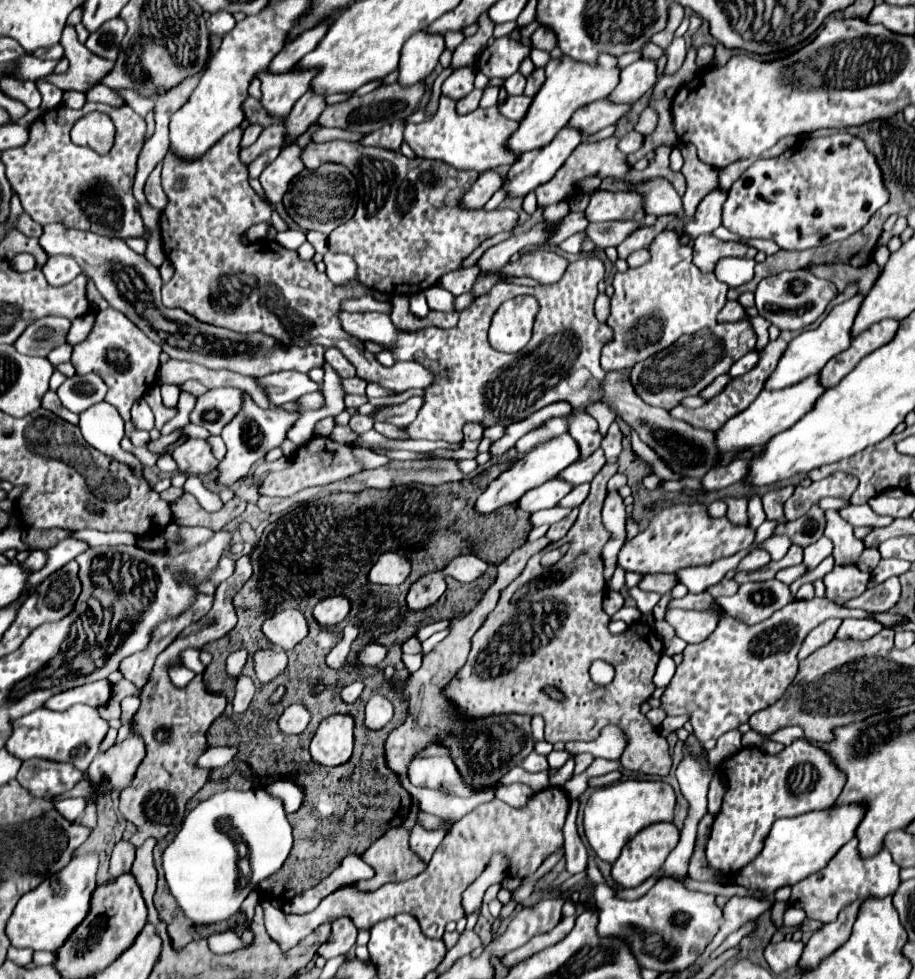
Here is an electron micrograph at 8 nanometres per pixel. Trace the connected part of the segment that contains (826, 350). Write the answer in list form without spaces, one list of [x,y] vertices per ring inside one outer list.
[[[855,294],[853,298],[833,306],[833,310],[825,316],[825,320],[819,324],[819,328],[813,328],[813,330],[803,330],[801,334],[797,334],[787,350],[783,352],[775,372],[769,376],[765,388],[767,390],[781,390],[781,388],[787,388],[787,386],[793,386],[801,380],[805,380],[807,376],[811,374],[817,374],[821,372],[821,368],[837,354],[841,354],[843,350],[849,348],[851,344],[851,328],[853,328],[853,320],[861,308],[861,302],[863,302],[863,294]]]

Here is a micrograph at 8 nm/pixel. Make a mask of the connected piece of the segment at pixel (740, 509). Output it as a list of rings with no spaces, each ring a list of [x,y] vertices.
[[[731,498],[726,513],[727,518],[735,524],[746,524],[748,521],[747,503],[746,498]]]

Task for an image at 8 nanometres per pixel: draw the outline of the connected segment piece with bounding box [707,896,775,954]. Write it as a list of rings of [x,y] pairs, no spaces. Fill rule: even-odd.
[[[731,898],[725,908],[723,908],[723,924],[719,934],[713,938],[711,946],[707,948],[707,954],[711,954],[731,932],[735,932],[739,926],[743,926],[745,922],[761,916],[763,912],[767,912],[773,906],[773,898],[767,900],[753,900],[753,898]]]

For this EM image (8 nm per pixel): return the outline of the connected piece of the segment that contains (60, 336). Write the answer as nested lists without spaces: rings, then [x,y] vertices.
[[[45,316],[39,320],[33,320],[25,332],[15,340],[15,350],[19,354],[27,356],[47,356],[57,346],[65,344],[65,336],[71,322],[67,318],[57,316]]]

